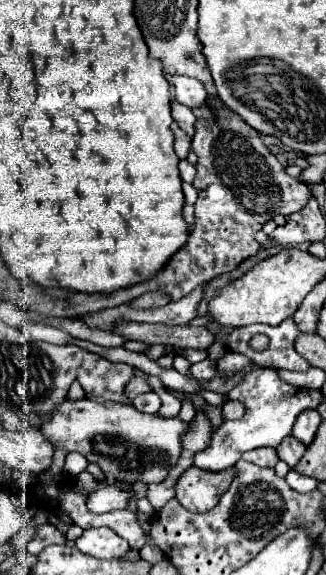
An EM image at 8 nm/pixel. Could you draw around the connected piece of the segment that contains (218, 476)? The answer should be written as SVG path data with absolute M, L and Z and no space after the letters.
M189 467L177 481L175 499L179 499L179 503L189 511L205 513L219 503L225 487L233 481L233 475L237 475L235 467L225 471L201 471Z

